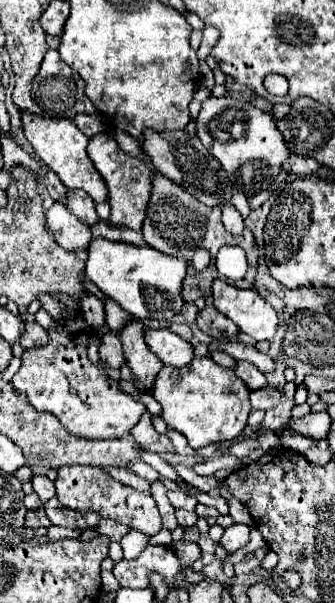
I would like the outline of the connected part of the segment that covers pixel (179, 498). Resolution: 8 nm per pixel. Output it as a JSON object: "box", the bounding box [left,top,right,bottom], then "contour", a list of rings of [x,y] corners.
{"box":[168,492,196,510],"contour":[[[168,492],[168,500],[172,502],[174,508],[186,508],[186,510],[194,510],[196,508],[196,500],[186,496],[184,492]]]}

